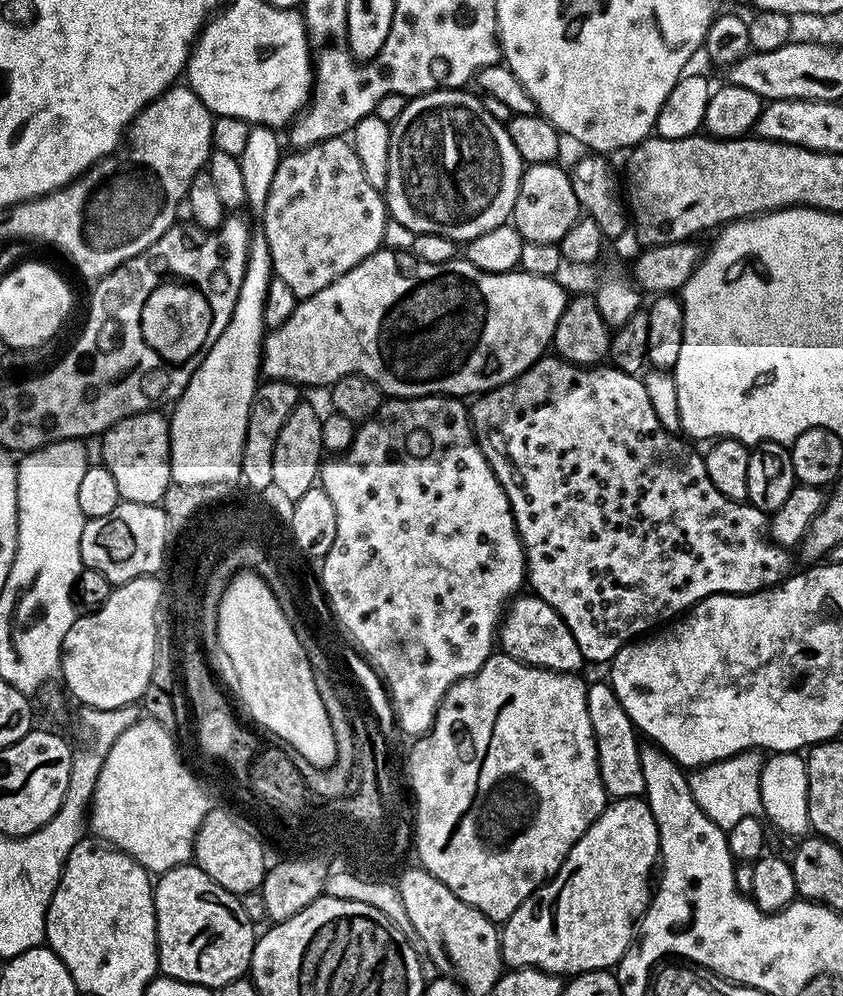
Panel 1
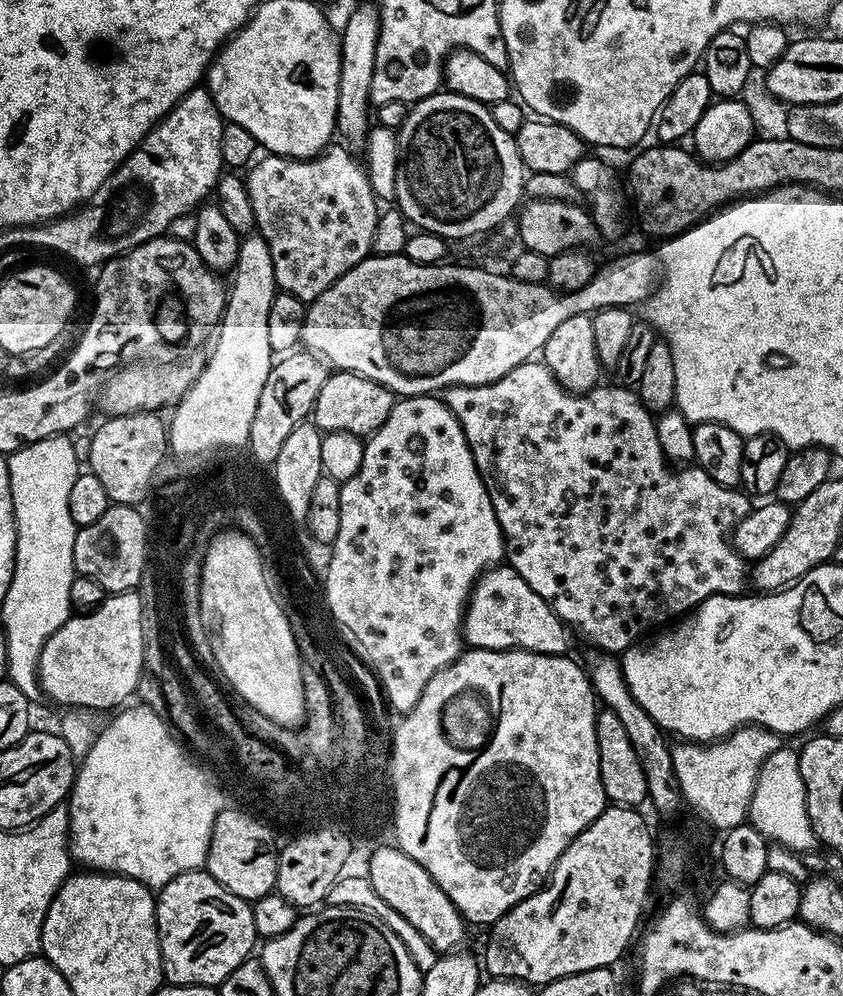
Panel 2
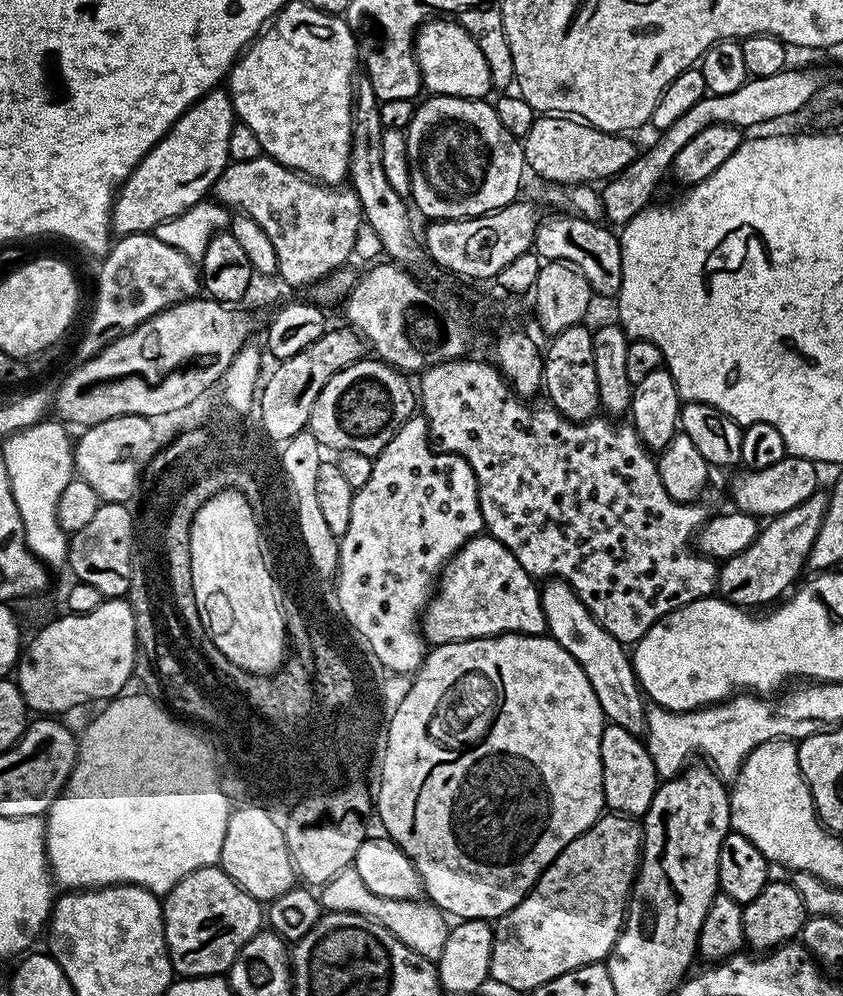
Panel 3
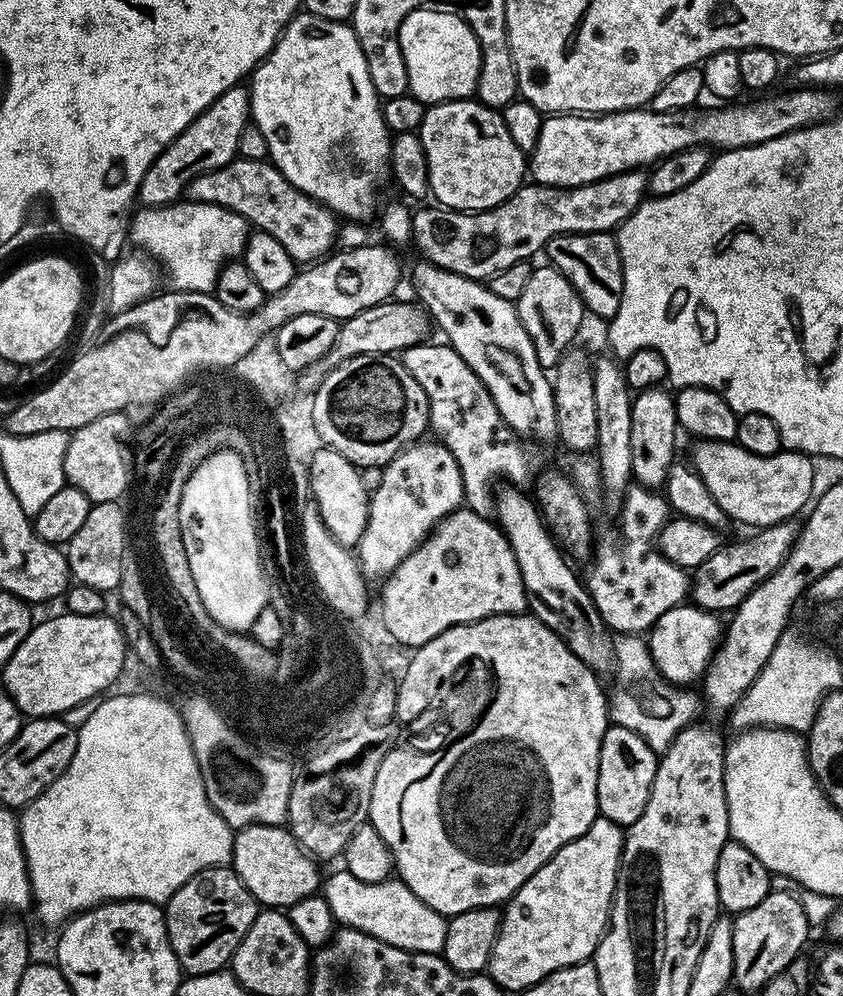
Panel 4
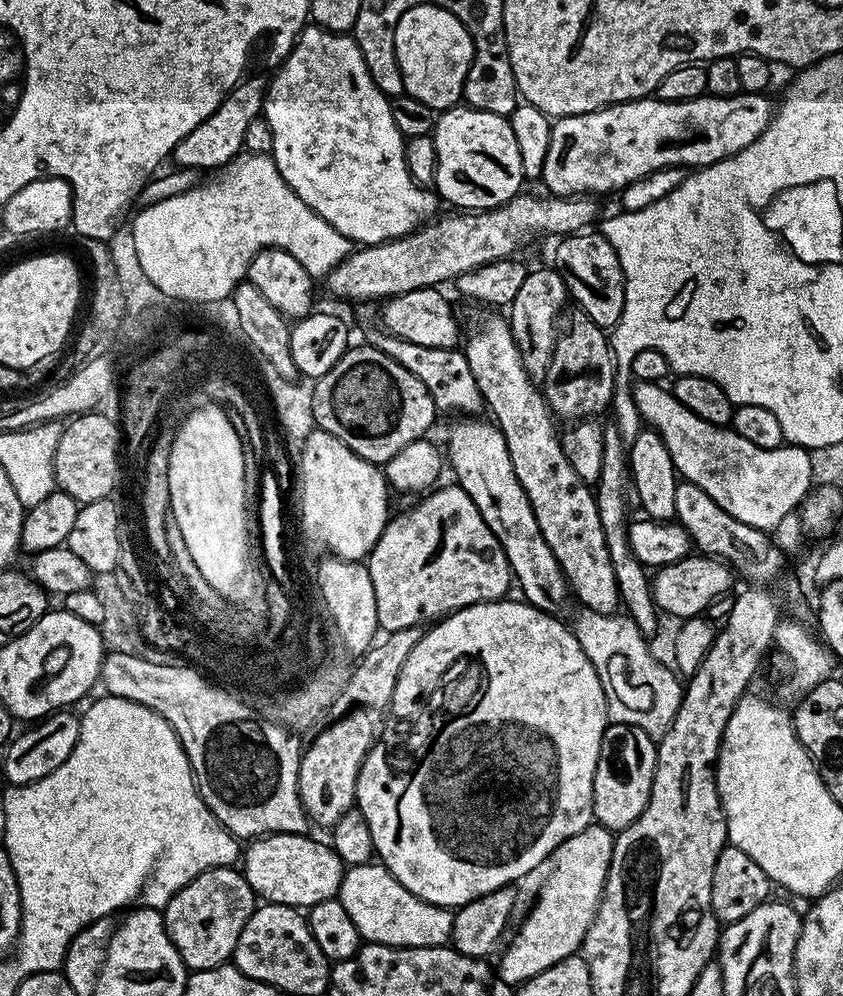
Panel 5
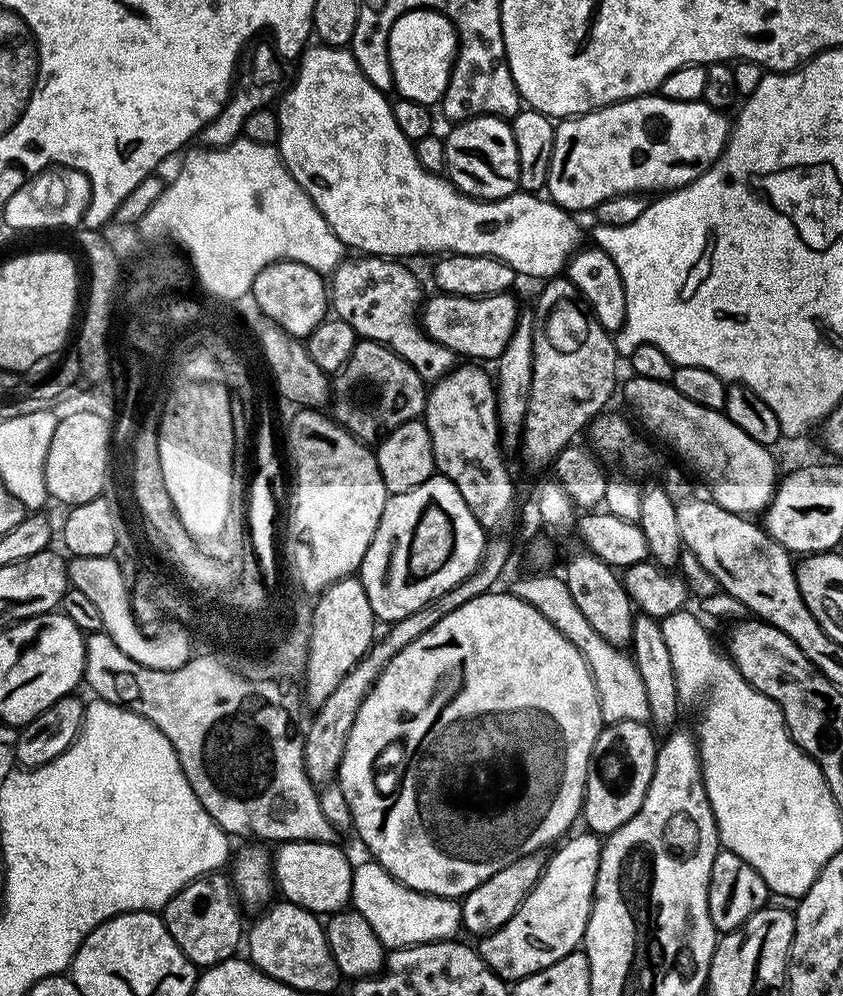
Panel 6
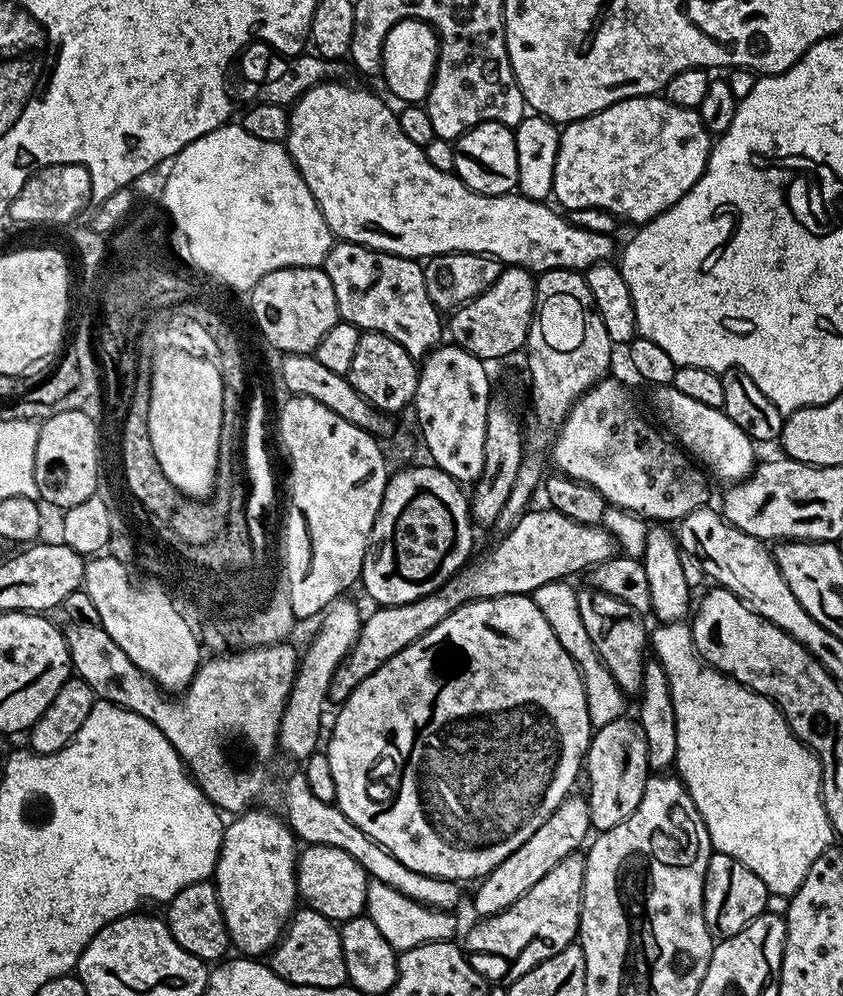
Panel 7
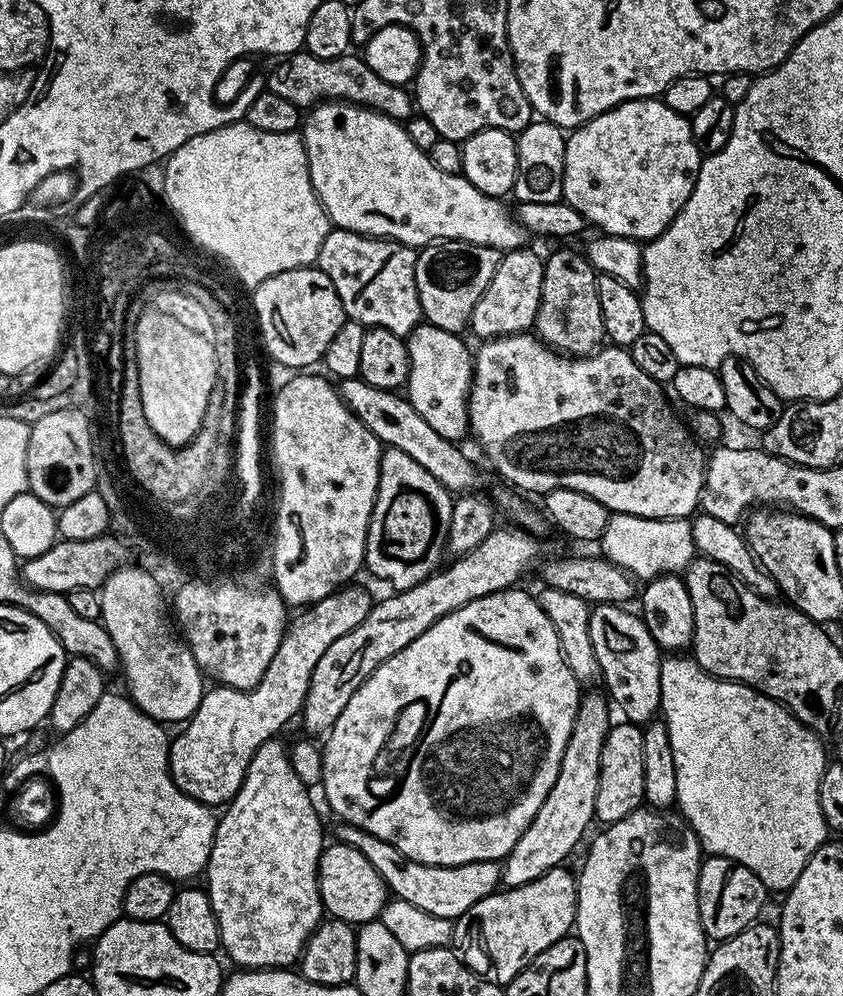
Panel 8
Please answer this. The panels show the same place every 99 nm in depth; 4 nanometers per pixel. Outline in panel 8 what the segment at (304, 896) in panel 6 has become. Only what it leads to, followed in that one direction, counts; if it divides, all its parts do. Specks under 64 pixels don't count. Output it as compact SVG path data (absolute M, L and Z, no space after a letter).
M329 843L320 856L316 873L324 911L331 919L353 926L365 924L377 919L390 899L382 874L378 874L374 866L370 866L370 861L362 854L362 850L354 850L354 846L349 844Z

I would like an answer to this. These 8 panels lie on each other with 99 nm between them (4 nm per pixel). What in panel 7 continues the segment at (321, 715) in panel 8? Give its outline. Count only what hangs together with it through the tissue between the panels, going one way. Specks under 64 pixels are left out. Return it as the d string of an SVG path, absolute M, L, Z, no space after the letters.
M541 506L540 509L525 512L521 520L517 522L508 532L499 537L500 541L493 546L492 552L485 556L477 555L475 559L464 565L460 571L455 572L447 582L430 596L423 596L415 600L413 604L403 604L402 606L376 606L372 613L363 617L358 638L352 643L352 649L348 651L344 660L334 670L334 678L330 682L328 691L329 701L333 705L343 704L345 698L360 685L360 683L374 670L378 670L394 654L398 654L406 646L410 646L420 636L425 636L442 618L446 618L456 608L462 607L470 600L485 600L495 596L527 596L538 586L546 586L546 582L555 580L568 580L575 572L591 570L596 565L606 562L618 548L612 533L600 524L583 524L574 522L574 518L566 518L566 514L558 514L553 508Z

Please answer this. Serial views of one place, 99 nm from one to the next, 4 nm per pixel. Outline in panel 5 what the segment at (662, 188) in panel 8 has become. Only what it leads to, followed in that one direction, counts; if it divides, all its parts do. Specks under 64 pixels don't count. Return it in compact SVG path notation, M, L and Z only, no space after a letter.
M739 92L736 96L722 98L721 96L702 95L697 100L679 100L678 102L666 102L655 98L645 98L642 100L628 100L624 104L613 104L607 108L599 108L597 112L583 112L577 116L562 116L552 124L550 134L550 150L546 150L546 166L542 177L542 184L545 184L547 191L553 196L587 196L589 194L601 194L600 192L619 193L621 188L650 174L654 170L663 168L683 168L685 170L699 170L708 167L710 164L717 164L720 160L725 160L728 156L733 156L742 151L750 142L754 142L766 130L766 126L774 115L773 101L767 100L768 96L758 93Z

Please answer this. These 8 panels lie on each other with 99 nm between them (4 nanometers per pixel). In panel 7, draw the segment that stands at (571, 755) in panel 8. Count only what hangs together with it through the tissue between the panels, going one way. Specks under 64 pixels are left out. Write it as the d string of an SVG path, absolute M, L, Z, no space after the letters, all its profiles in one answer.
M587 795L567 796L558 810L554 810L554 814L550 814L550 818L546 818L546 822L542 822L542 826L538 826L538 830L534 830L534 834L530 834L530 838L526 838L526 842L522 842L522 846L518 846L510 858L506 858L506 862L498 862L498 866L494 866L494 870L490 870L490 874L475 885L476 893L472 896L472 908L477 912L475 915L480 918L493 916L514 906L514 902L518 902L518 898L522 898L530 886L546 878L546 874L550 874L550 870L554 870L562 858L577 851L581 847L579 844L583 845L589 839L588 832L592 831Z

